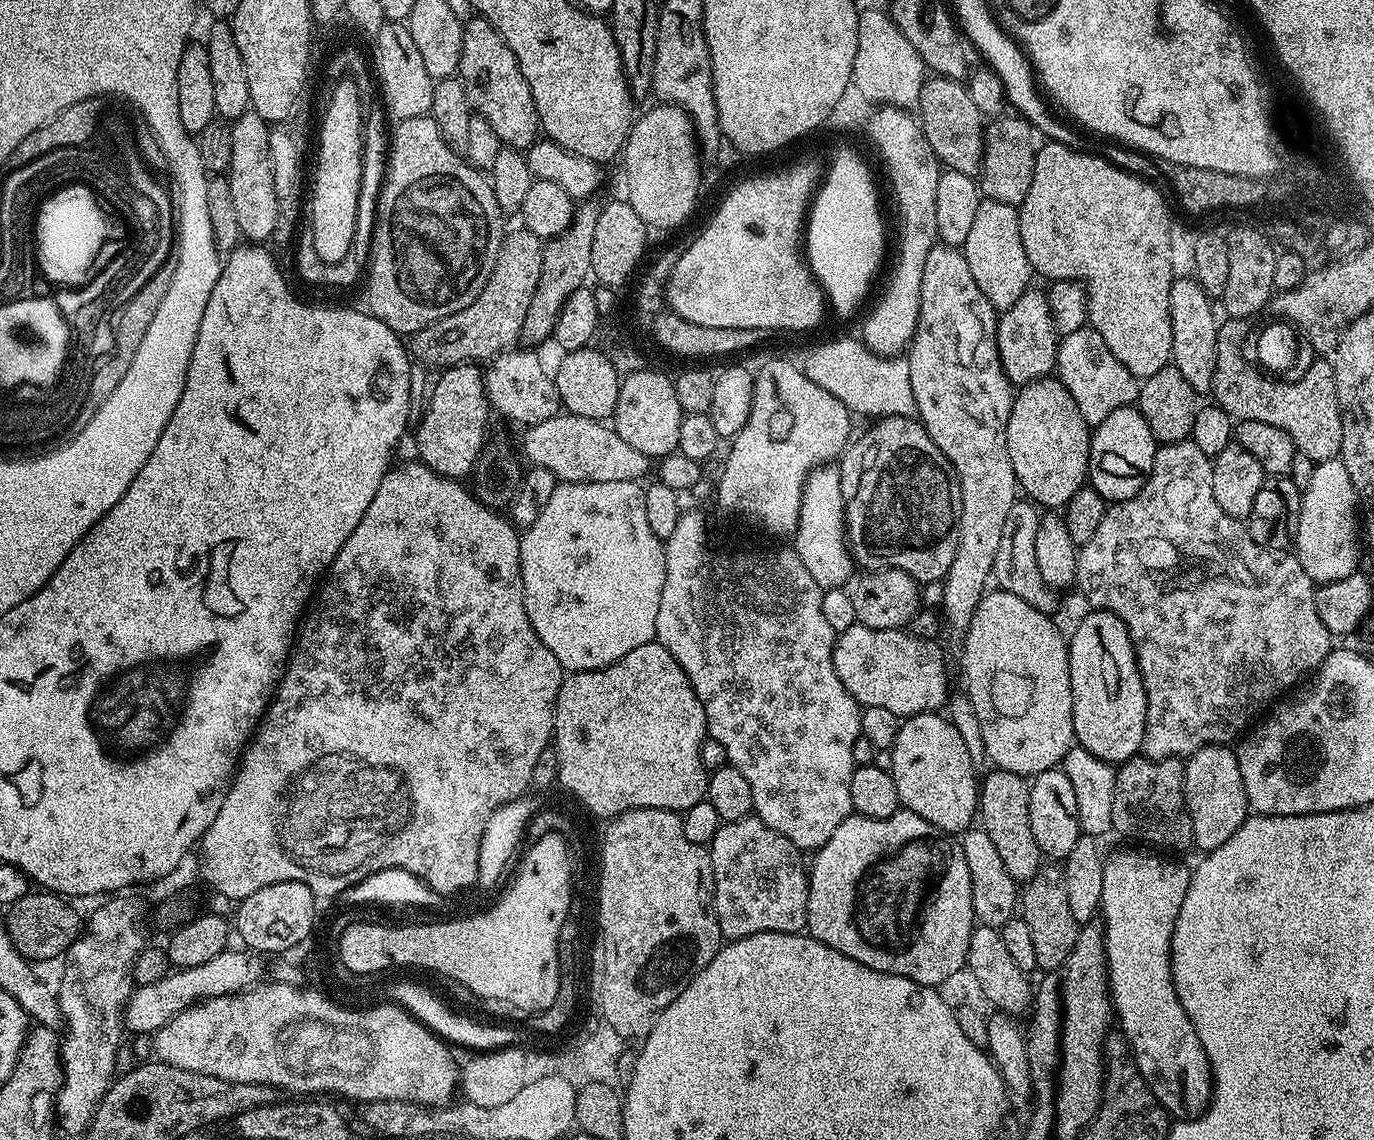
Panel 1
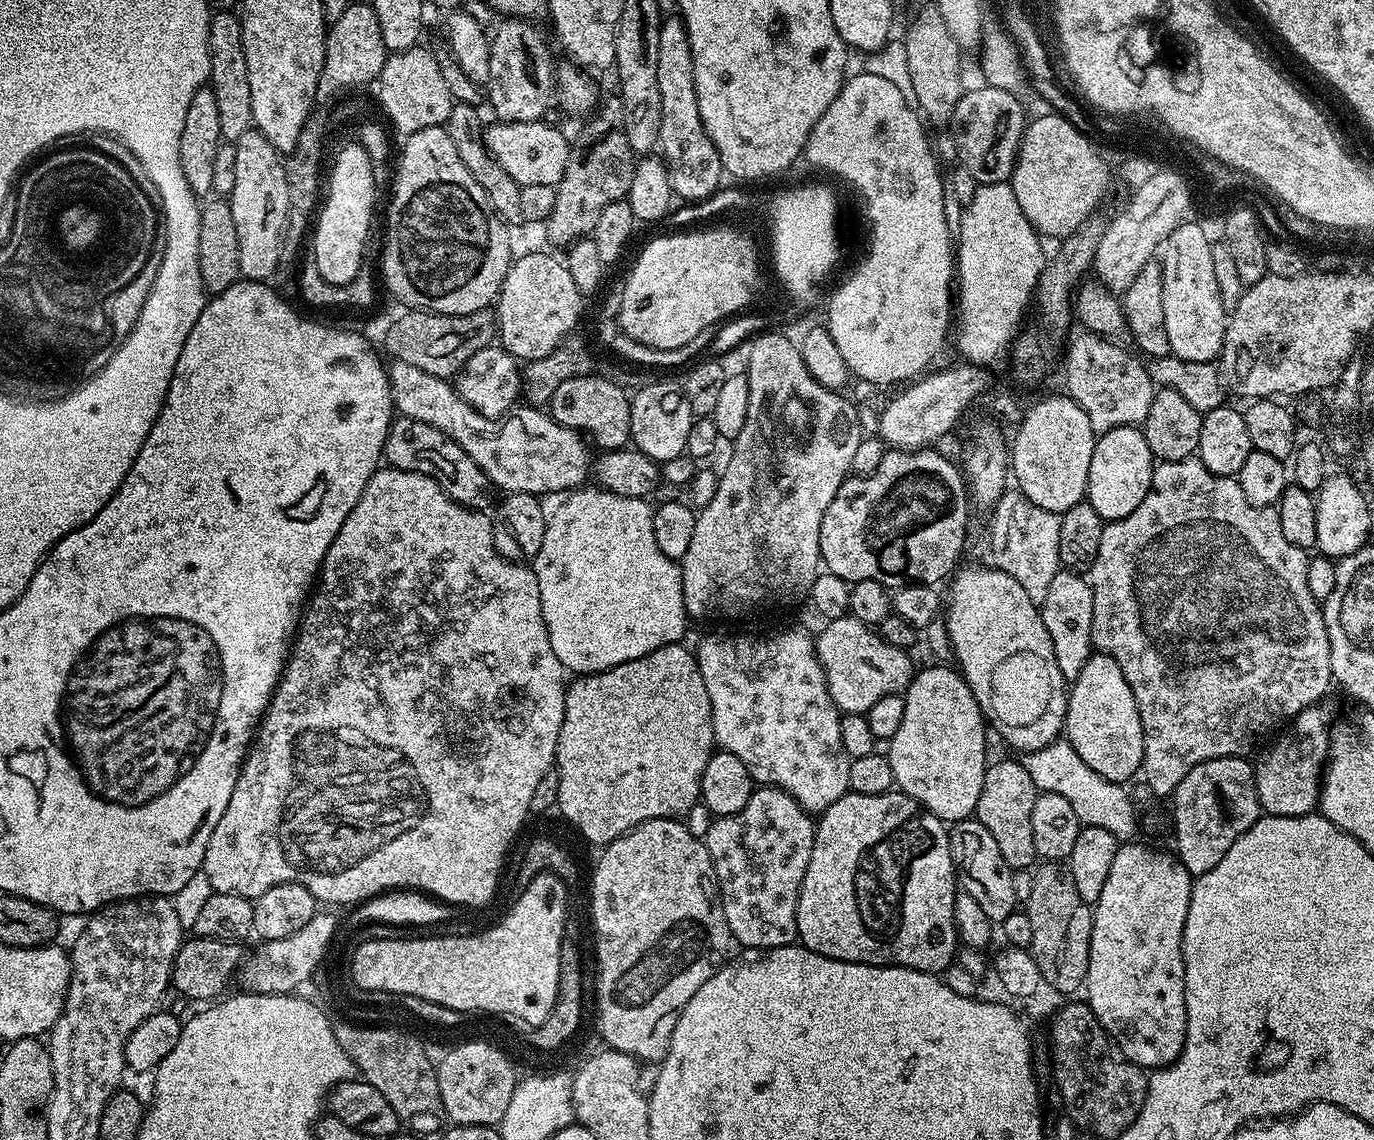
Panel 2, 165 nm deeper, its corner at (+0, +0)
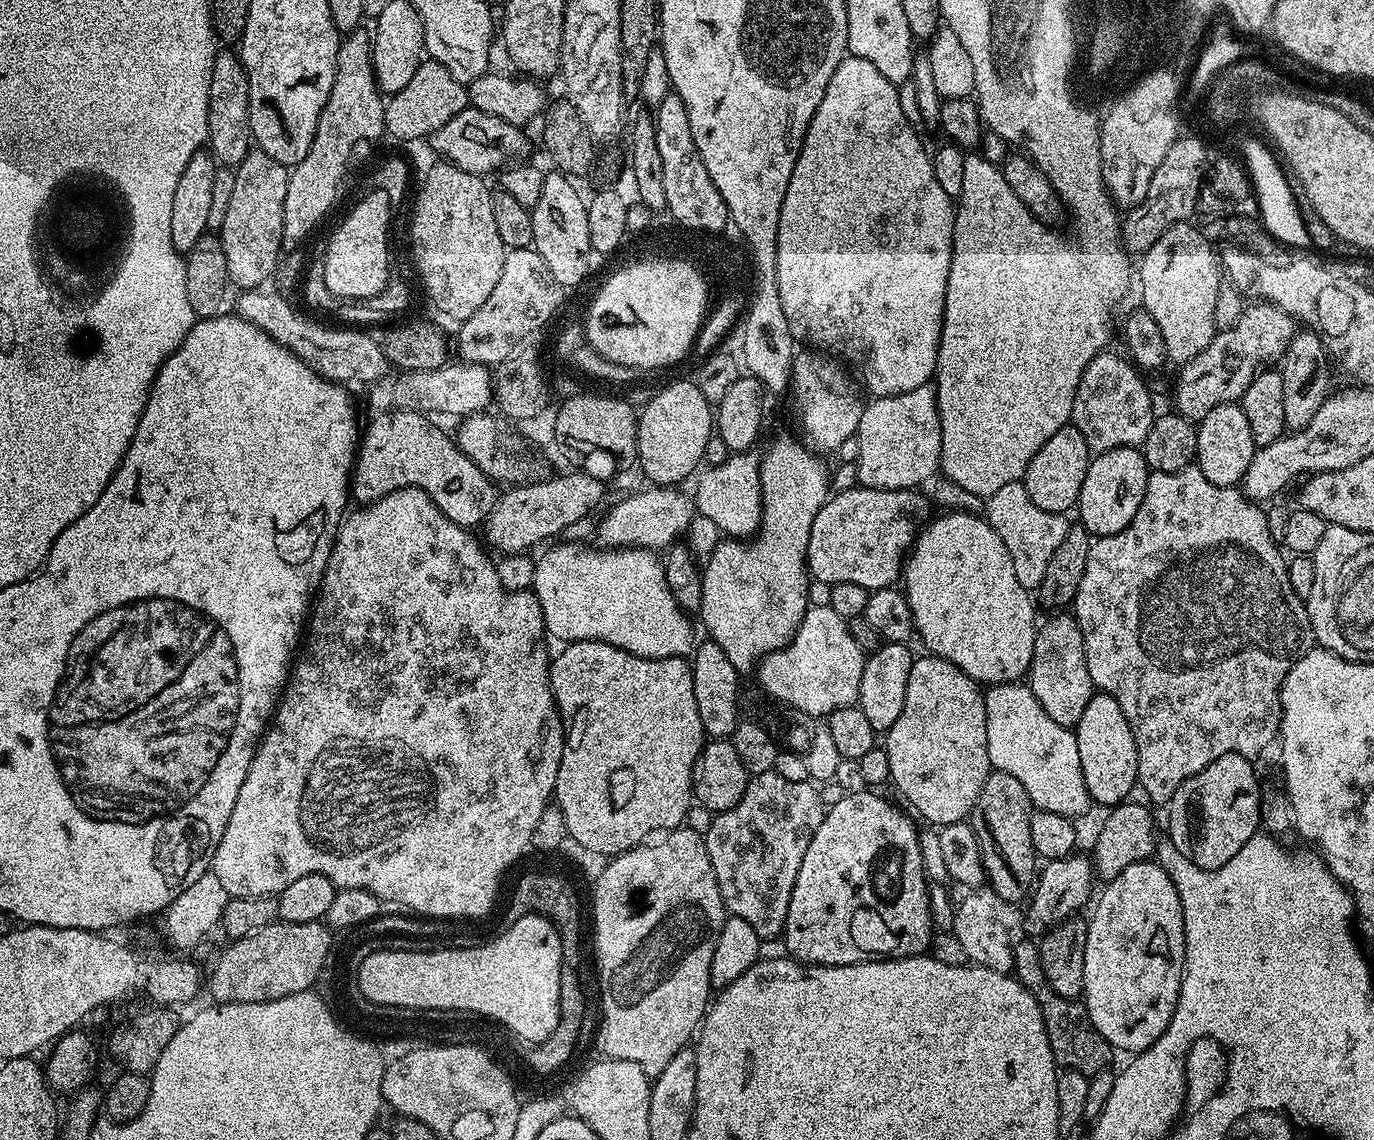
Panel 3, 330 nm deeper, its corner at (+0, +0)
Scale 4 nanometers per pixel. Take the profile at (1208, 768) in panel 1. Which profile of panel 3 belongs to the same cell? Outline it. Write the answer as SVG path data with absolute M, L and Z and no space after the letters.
M1227 752L1222 754L1222 758L1214 758L1214 762L1206 766L1206 770L1198 770L1194 778L1186 778L1186 782L1182 782L1178 790L1174 790L1166 805L1166 836L1174 842L1179 852L1186 854L1186 858L1194 862L1194 866L1206 870L1218 870L1218 866L1226 866L1226 862L1230 862L1230 858L1234 858L1234 854L1238 854L1238 850L1242 850L1242 846L1246 846L1246 842L1250 842L1250 838L1261 831L1262 785L1260 786L1256 768L1252 764L1255 763L1249 757L1237 752Z

